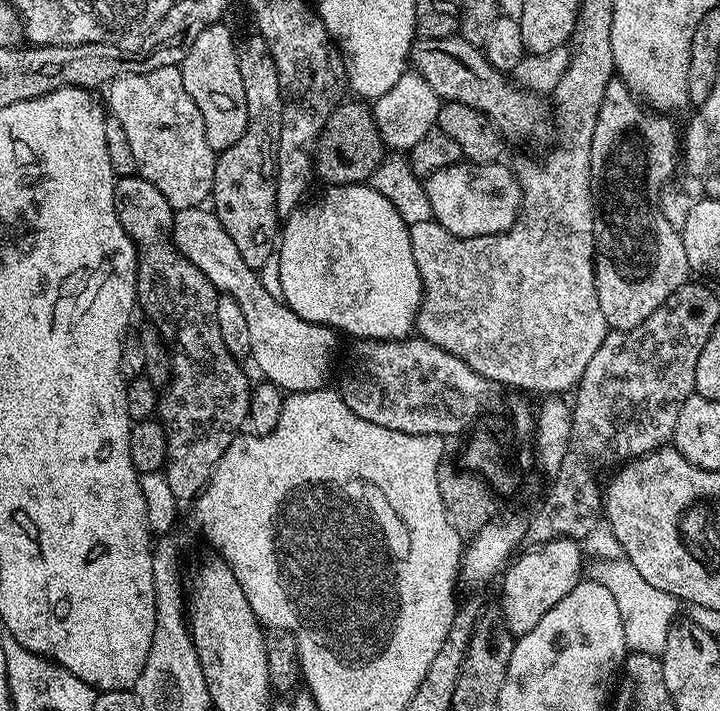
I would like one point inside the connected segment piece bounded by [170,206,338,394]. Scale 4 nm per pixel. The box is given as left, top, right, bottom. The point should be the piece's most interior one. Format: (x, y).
(296, 355)

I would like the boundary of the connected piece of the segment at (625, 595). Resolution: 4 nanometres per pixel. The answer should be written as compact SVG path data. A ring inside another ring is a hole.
M593 559L586 568L587 575L598 581L614 598L618 606L618 614L622 614L622 630L633 652L650 654L651 656L663 656L666 650L666 634L670 634L672 625L677 619L676 607L678 601L666 590L658 590L658 586L650 586L638 570L626 559L598 560Z

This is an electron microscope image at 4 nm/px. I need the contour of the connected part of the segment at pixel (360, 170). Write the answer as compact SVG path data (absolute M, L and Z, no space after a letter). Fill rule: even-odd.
M352 98L349 104L344 103L337 103L335 110L330 114L330 118L326 118L326 122L320 131L320 137L316 139L314 145L315 175L319 179L321 176L325 180L323 183L328 186L334 184L362 184L371 181L374 170L384 161L386 155L384 140L380 136L378 126L372 117L371 107L356 98Z

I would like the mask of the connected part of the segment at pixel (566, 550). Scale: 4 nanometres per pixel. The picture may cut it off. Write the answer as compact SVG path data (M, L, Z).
M551 540L524 551L521 551L507 565L502 576L504 589L501 590L500 601L498 601L503 622L516 638L534 630L534 626L542 622L542 617L551 608L558 606L558 602L562 602L562 598L566 598L566 594L570 594L574 586L579 585L586 568L581 545L574 540Z

